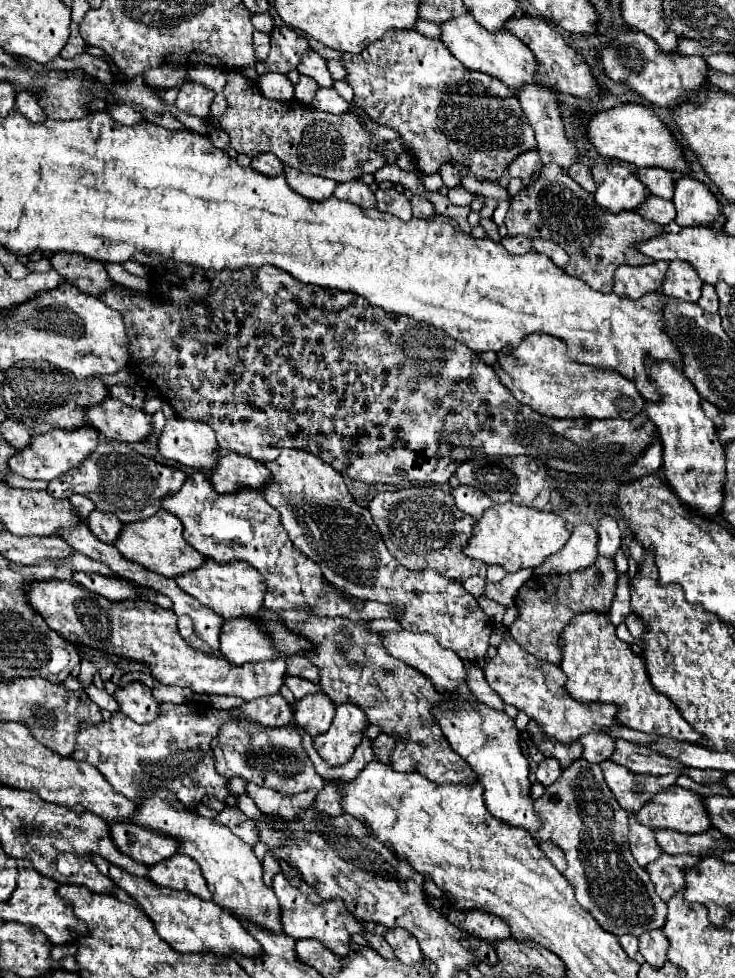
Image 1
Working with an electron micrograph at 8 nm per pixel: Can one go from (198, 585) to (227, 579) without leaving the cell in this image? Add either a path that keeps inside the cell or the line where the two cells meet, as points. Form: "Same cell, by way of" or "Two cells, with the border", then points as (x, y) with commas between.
Same cell, by way of (203, 576), (215, 571)

